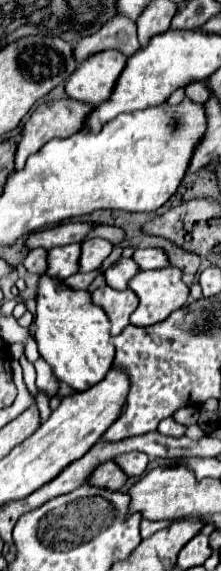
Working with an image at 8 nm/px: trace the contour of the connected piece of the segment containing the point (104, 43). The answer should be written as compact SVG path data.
M116 16L108 20L96 34L88 38L80 38L74 44L74 58L76 62L86 60L88 56L102 52L102 50L120 50L126 56L132 56L140 48L136 38L136 24L124 16Z

